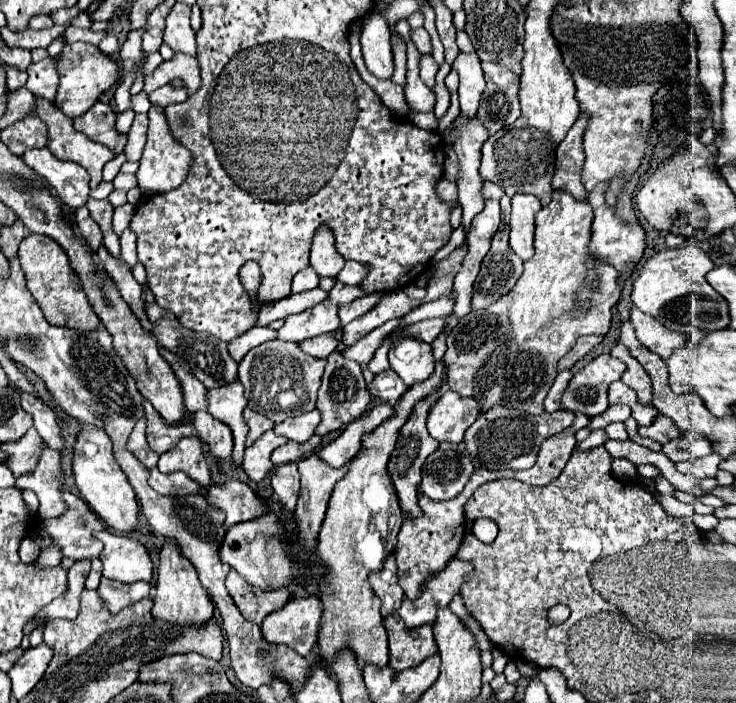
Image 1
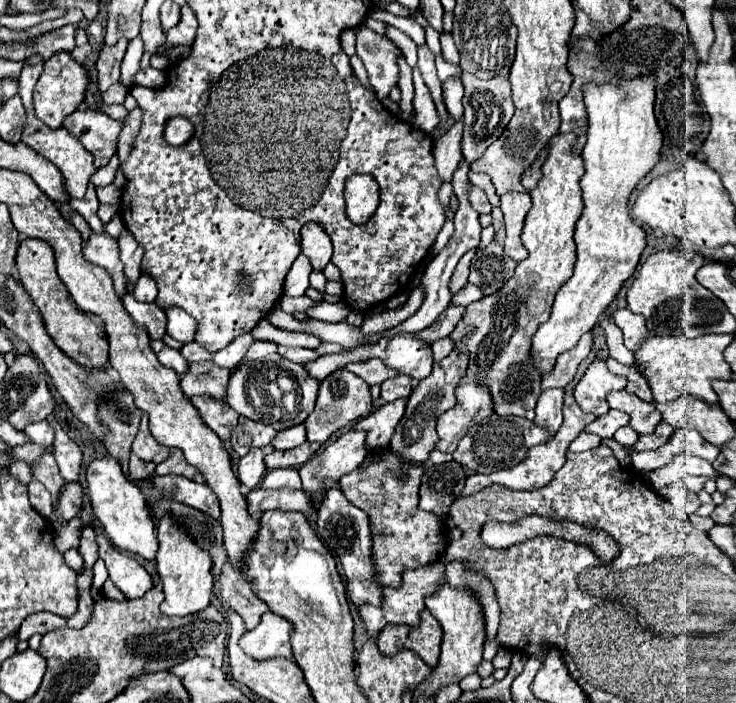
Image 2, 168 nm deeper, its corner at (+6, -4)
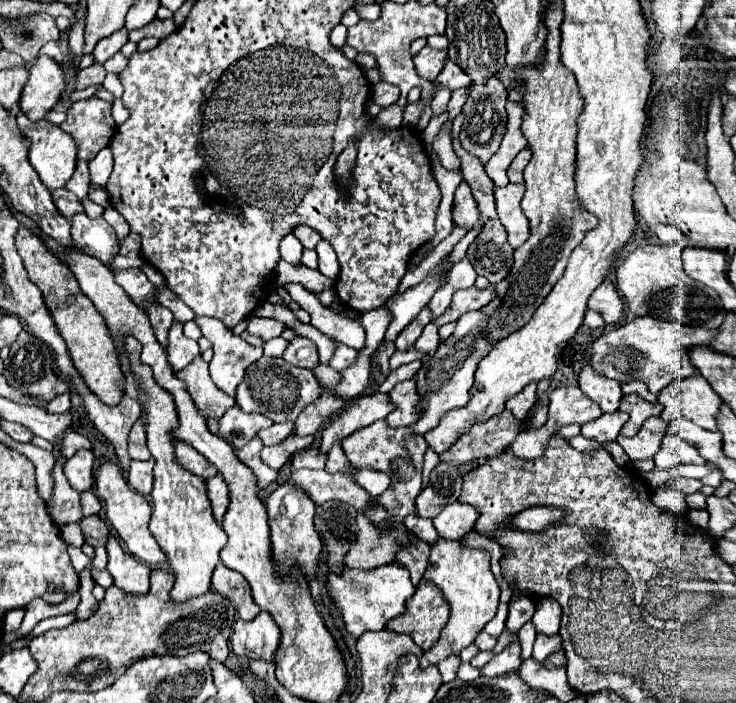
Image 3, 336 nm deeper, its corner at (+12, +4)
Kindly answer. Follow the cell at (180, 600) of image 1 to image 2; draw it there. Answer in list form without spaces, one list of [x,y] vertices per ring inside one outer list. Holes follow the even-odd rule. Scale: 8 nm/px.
[[[162,518],[158,524],[158,554],[156,554],[156,570],[160,574],[162,586],[164,586],[164,602],[160,606],[160,612],[166,616],[186,616],[196,614],[204,610],[210,604],[212,598],[212,560],[208,554],[204,554],[190,536],[186,536],[180,528],[172,524],[170,518]]]

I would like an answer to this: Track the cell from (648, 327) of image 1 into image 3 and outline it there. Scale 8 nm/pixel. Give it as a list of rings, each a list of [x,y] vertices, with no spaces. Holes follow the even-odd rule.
[[[606,278],[590,296],[588,308],[602,314],[606,324],[618,324],[624,316],[624,302],[616,290],[616,286]]]

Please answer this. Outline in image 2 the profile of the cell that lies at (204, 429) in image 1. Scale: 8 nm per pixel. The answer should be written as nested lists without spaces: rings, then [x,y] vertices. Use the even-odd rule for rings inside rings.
[[[194,396],[194,400],[190,400],[190,402],[194,402],[192,406],[200,412],[200,418],[204,420],[204,424],[210,430],[214,430],[222,442],[230,440],[232,430],[238,424],[238,418],[240,418],[238,412],[234,412],[224,402],[216,402],[216,400],[210,400],[210,398]]]

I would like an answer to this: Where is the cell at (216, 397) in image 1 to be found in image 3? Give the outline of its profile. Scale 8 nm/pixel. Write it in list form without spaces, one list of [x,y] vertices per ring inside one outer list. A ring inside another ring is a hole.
[[[174,322],[172,328],[168,330],[168,344],[164,346],[166,348],[166,356],[168,356],[168,364],[174,370],[182,370],[184,366],[188,366],[192,362],[194,356],[200,354],[198,342],[186,338],[182,334],[182,328],[184,328],[182,322]]]

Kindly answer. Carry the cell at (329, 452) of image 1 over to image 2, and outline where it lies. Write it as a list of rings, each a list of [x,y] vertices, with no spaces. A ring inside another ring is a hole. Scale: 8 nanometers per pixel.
[[[396,400],[396,402],[384,404],[354,424],[352,430],[366,432],[366,450],[368,452],[376,452],[390,444],[394,428],[404,414],[404,406],[406,406],[406,400]]]

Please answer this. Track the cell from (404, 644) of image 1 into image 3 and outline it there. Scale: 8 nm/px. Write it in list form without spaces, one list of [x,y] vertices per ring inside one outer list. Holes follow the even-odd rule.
[[[420,580],[414,596],[406,604],[404,616],[392,618],[388,622],[388,630],[412,636],[412,640],[426,652],[440,638],[448,616],[448,600],[444,600],[440,588],[436,588],[436,584]]]

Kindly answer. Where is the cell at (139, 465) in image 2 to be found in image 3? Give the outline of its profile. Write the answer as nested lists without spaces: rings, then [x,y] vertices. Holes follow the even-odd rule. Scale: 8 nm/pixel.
[[[132,460],[130,464],[128,484],[142,496],[150,496],[152,492],[152,468],[154,468],[154,460],[148,460],[148,462]]]

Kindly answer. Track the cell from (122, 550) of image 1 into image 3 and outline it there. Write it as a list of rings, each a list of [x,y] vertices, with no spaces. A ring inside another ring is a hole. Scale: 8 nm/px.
[[[116,536],[108,538],[108,572],[114,578],[114,586],[124,594],[146,594],[150,588],[150,568],[128,554]]]

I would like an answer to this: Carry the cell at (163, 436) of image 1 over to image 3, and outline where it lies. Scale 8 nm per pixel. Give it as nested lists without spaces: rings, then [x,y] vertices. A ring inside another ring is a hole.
[[[140,418],[130,430],[128,452],[130,452],[132,460],[150,460],[150,450],[146,446],[146,422],[144,422],[144,418]]]

